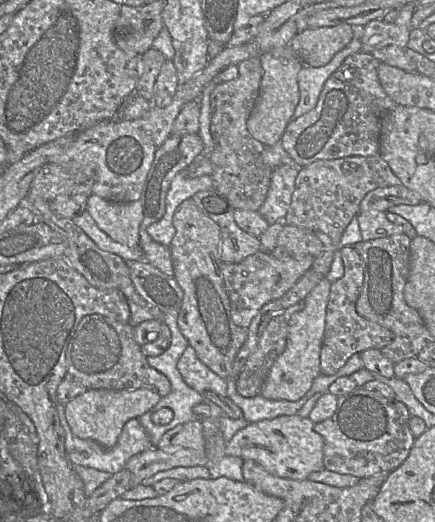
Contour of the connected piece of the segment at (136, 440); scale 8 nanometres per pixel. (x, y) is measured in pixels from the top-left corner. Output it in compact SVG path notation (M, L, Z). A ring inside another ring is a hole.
M57 403L57 412L59 415L60 423L65 431L65 448L67 452L68 460L71 464L82 465L110 474L115 474L116 472L125 468L126 462L133 456L149 449L152 447L152 443L147 435L145 429L139 422L138 418L132 418L128 420L118 437L117 443L111 449L103 449L97 442L90 439L81 439L73 434L66 416L64 405Z

